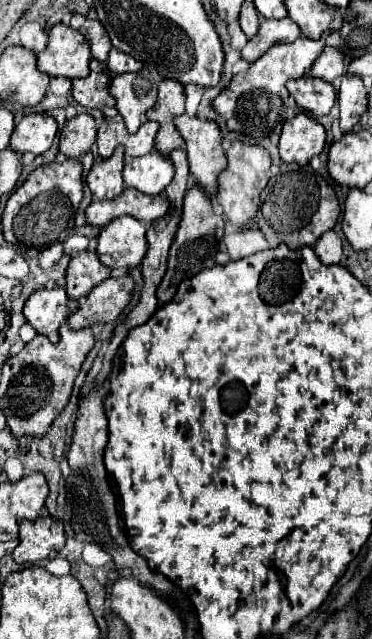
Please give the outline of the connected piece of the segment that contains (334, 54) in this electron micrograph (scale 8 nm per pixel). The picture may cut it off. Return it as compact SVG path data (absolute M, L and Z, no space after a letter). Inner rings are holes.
M325 47L323 53L317 57L317 61L311 65L309 75L325 79L327 83L333 83L335 77L343 75L343 53L335 47Z

